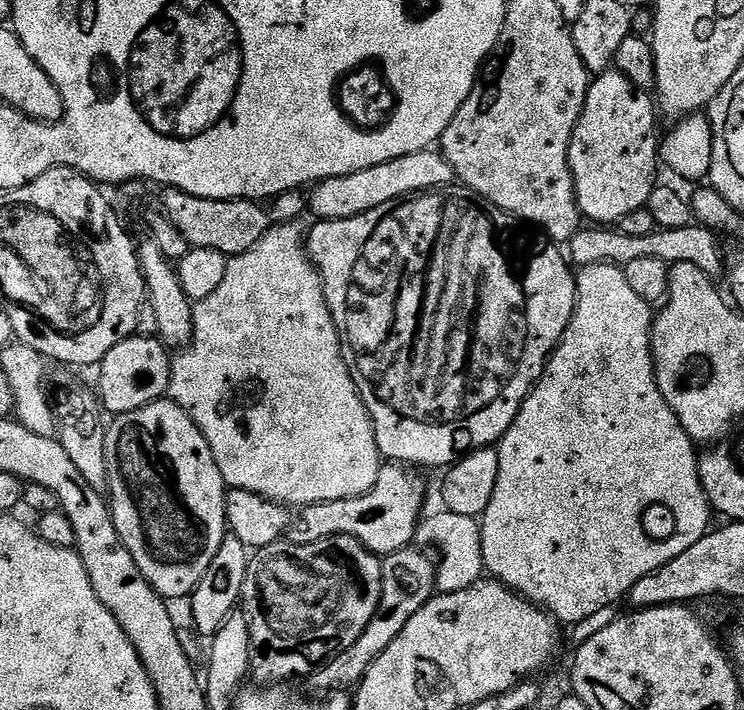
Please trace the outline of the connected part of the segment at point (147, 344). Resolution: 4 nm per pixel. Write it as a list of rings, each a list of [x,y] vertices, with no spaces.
[[[133,334],[118,342],[118,346],[114,346],[114,350],[110,350],[110,354],[100,360],[98,371],[98,399],[103,411],[112,412],[113,417],[118,417],[165,399],[172,377],[172,356],[156,336]]]

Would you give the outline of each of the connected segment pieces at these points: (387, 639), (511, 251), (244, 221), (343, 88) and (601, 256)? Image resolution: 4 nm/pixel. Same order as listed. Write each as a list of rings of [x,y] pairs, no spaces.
[[[409,546],[402,551],[396,551],[390,556],[383,557],[382,568],[382,594],[380,595],[379,608],[374,618],[362,632],[362,637],[354,642],[354,646],[338,654],[326,666],[307,677],[306,684],[313,688],[313,693],[328,694],[333,690],[346,690],[359,685],[366,670],[379,658],[394,638],[405,629],[406,623],[430,600],[436,590],[435,563],[415,547]]]
[[[463,186],[415,192],[412,196],[386,202],[383,206],[378,206],[378,210],[366,210],[366,214],[358,214],[354,218],[322,220],[313,225],[306,232],[308,257],[312,259],[312,265],[322,278],[326,302],[340,335],[342,354],[346,358],[346,366],[354,378],[362,402],[372,416],[381,457],[385,461],[415,466],[417,469],[444,470],[455,464],[459,457],[476,452],[479,448],[499,445],[506,430],[510,430],[522,402],[530,395],[532,387],[540,381],[540,375],[548,367],[552,351],[560,345],[562,334],[574,314],[576,272],[569,257],[561,249],[561,253],[556,249],[559,248],[557,241],[529,230],[515,216],[509,216],[486,198]]]
[[[167,189],[165,193],[162,206],[182,230],[189,247],[217,249],[224,255],[233,256],[254,246],[272,225],[272,218],[263,209],[265,207],[255,200],[202,199],[176,189]]]
[[[364,56],[364,60],[348,64],[344,72],[336,72],[336,80],[332,80],[332,108],[336,108],[336,116],[340,116],[352,132],[360,132],[360,136],[380,136],[380,132],[388,132],[392,120],[396,120],[396,112],[400,112],[400,92],[396,92],[396,84],[392,84],[392,76],[388,76],[388,64],[384,64],[380,56]]]
[[[696,222],[684,228],[657,228],[639,238],[634,238],[634,234],[622,234],[612,226],[584,226],[567,241],[566,252],[577,269],[595,264],[623,266],[638,258],[662,258],[662,262],[670,266],[690,262],[690,266],[698,266],[698,270],[702,270],[707,276],[716,278],[726,268],[726,259],[720,253],[720,244],[716,240],[719,240],[717,233]]]

